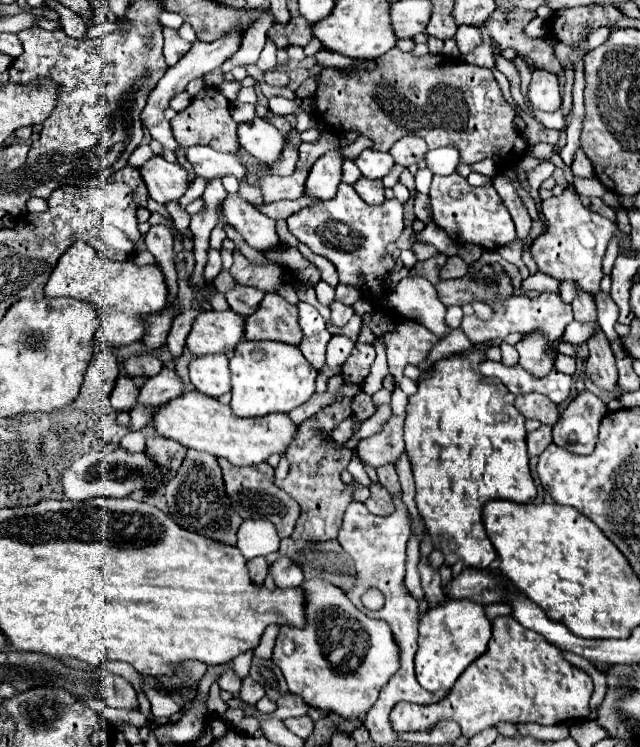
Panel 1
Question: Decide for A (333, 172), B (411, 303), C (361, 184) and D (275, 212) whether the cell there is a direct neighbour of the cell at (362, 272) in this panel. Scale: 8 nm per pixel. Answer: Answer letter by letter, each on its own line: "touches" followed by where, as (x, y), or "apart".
A: touches (335, 194)
B: touches (384, 300)
C: touches (364, 199)
D: touches (304, 207)

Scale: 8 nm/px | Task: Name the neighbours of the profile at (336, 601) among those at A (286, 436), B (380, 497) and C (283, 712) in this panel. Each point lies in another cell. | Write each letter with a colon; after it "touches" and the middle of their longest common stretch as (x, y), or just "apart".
A: apart
B: apart
C: touches (300, 697)

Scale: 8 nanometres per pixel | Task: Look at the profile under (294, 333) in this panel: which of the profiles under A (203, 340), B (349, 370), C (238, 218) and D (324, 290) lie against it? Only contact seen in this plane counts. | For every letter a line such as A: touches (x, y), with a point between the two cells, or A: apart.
A: touches (243, 328)
B: apart
C: apart
D: apart

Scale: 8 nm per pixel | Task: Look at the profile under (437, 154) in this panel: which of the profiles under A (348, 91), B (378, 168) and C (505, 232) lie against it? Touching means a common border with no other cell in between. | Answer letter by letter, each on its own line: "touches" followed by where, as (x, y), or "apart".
A: touches (449, 145)
B: apart
C: touches (444, 174)

